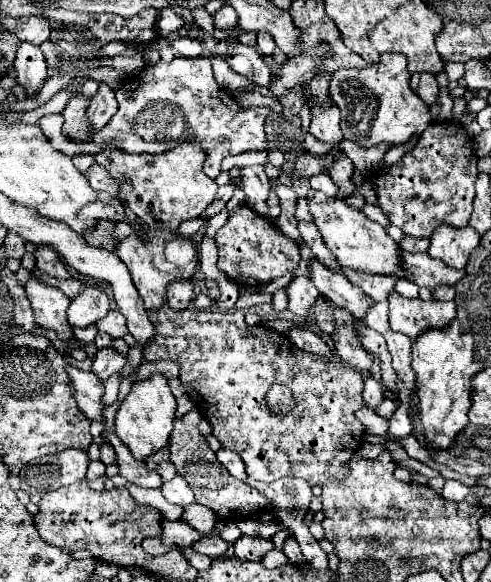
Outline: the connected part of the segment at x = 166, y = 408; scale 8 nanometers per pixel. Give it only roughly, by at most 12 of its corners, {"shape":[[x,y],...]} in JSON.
{"shape":[[160,373],[134,383],[116,433],[136,459],[162,449],[176,397]]}

